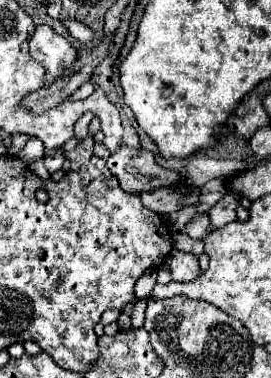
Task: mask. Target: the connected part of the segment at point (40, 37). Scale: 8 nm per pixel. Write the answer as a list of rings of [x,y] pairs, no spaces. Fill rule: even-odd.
[[[47,24],[35,28],[35,34],[29,42],[29,52],[39,64],[47,68],[47,84],[61,78],[69,70],[77,54],[73,44]]]

